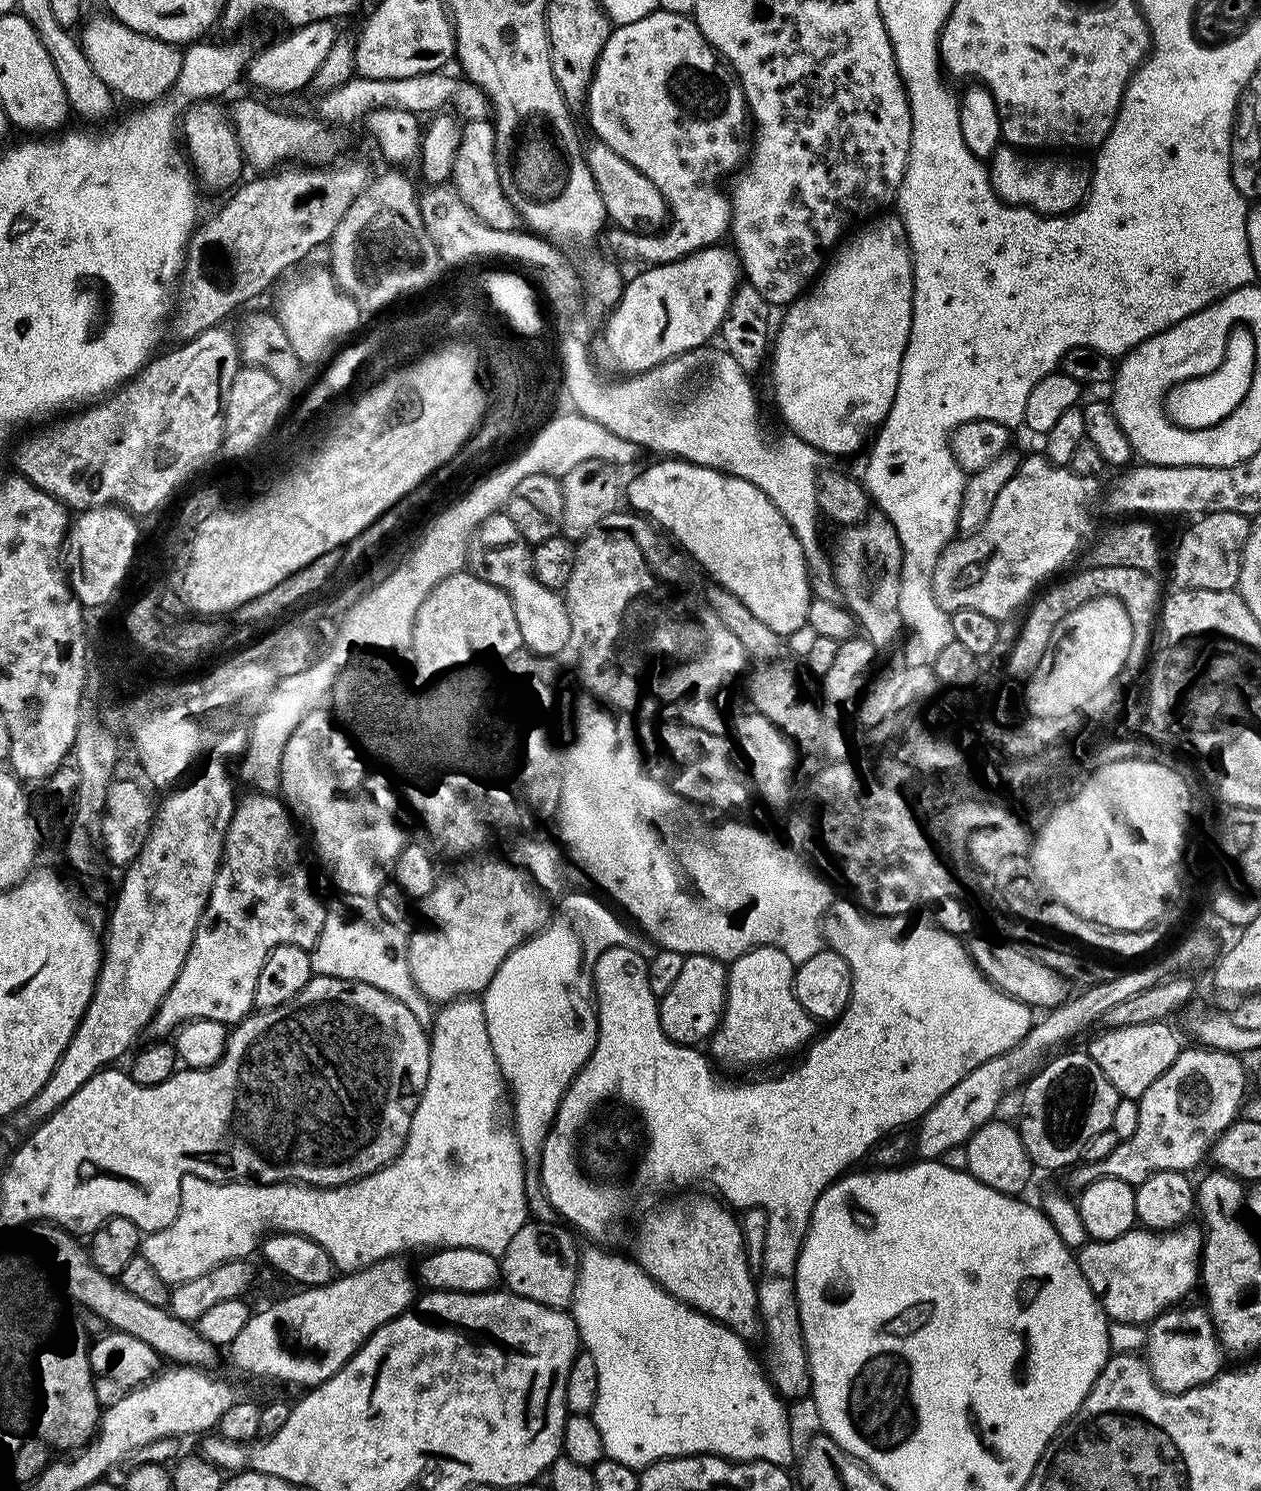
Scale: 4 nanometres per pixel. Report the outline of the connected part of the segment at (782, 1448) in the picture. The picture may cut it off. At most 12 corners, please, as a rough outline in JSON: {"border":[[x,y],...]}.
{"border":[[631,1259],[570,1315],[607,1459],[793,1463],[749,1341]]}

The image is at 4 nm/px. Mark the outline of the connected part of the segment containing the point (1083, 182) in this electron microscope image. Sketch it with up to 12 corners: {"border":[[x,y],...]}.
{"border":[[1000,146],[987,165],[1005,204],[1076,211],[1090,172]]}

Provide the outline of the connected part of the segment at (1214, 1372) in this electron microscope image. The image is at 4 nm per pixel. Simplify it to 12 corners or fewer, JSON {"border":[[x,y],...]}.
{"border":[[1207,1307],[1147,1325],[1148,1369],[1163,1392],[1222,1371]]}

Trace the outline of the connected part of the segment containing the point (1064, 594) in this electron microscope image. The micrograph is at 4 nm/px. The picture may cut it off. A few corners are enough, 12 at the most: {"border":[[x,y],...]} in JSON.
{"border":[[1128,566],[1072,575],[1031,605],[1022,627],[1049,643],[1066,615],[1117,597],[1132,622],[1128,659],[1144,659],[1160,596],[1153,573]]}

